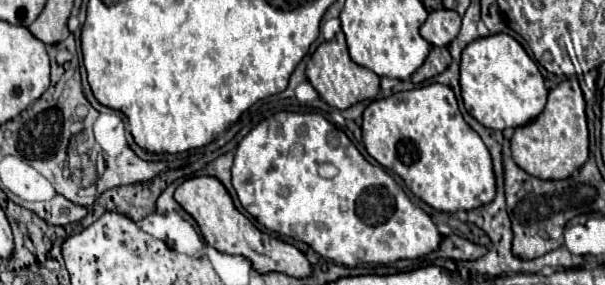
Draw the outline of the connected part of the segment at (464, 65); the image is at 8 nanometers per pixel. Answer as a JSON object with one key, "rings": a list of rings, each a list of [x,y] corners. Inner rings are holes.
{"rings":[[[509,34],[473,40],[461,56],[461,98],[465,110],[485,128],[505,130],[523,126],[539,116],[547,102],[545,80],[525,48]]]}

